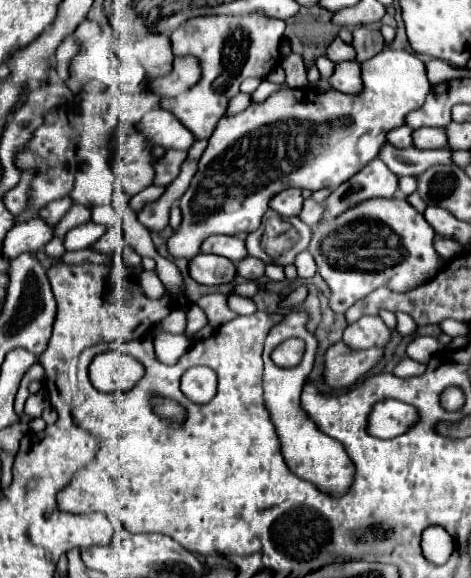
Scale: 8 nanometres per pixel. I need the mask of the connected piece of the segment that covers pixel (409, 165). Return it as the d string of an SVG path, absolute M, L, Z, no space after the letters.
M384 144L380 148L380 160L396 174L396 176L418 176L424 168L434 164L452 164L448 150L420 150L420 148L392 148L392 144Z

